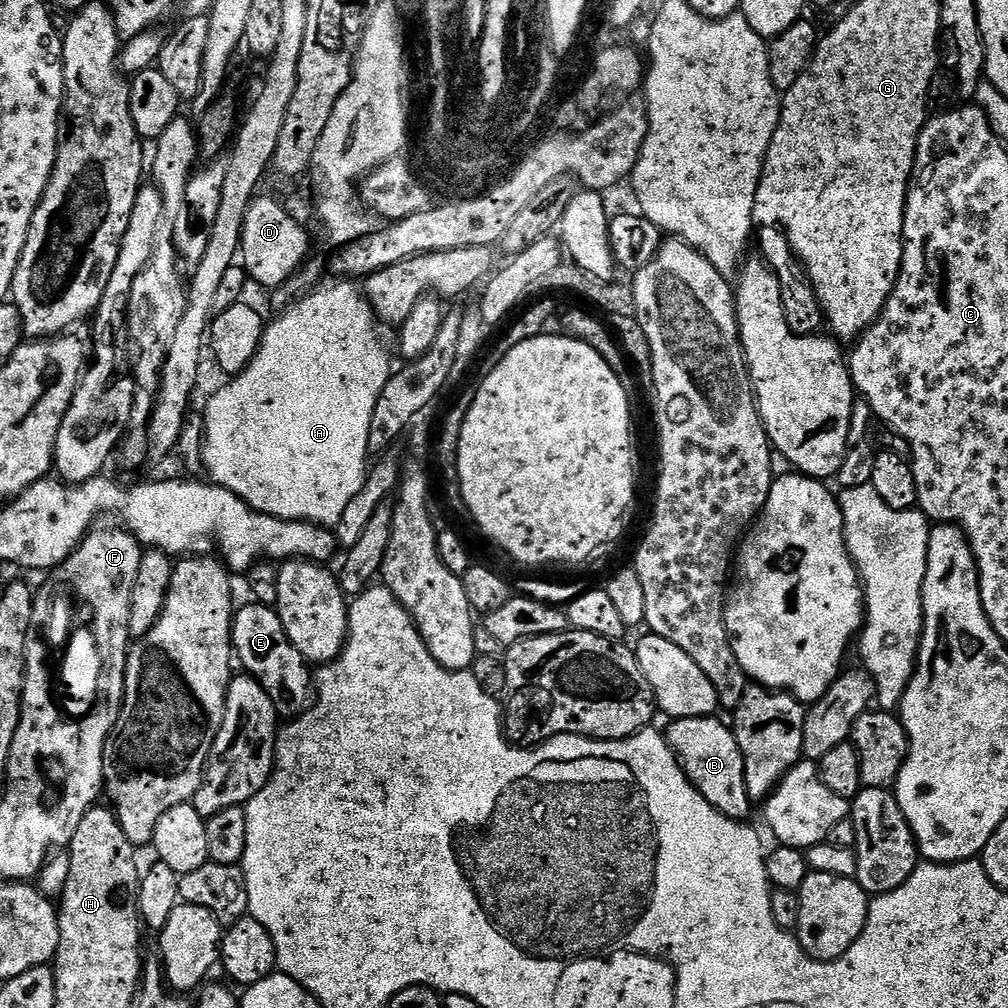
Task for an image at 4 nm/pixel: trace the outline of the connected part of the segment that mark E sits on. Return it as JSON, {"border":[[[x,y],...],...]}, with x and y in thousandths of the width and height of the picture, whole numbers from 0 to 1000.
{"border":[[[246,597],[243,603],[235,602],[230,612],[230,641],[235,656],[242,658],[241,666],[255,675],[268,690],[275,707],[282,712],[293,712],[307,701],[312,690],[312,667],[300,649],[288,637],[273,602]]]}

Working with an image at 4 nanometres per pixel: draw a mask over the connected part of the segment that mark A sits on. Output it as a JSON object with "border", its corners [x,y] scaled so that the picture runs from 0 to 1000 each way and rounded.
{"border":[[[345,276],[338,277],[336,280],[329,280],[326,286],[322,284],[314,285],[313,290],[306,291],[305,294],[299,294],[295,297],[294,301],[283,306],[274,313],[275,317],[265,322],[262,327],[262,334],[258,340],[258,346],[255,347],[254,353],[248,359],[248,363],[243,369],[239,369],[237,373],[229,374],[225,378],[226,382],[223,385],[218,385],[210,394],[206,397],[206,402],[202,405],[200,410],[200,416],[202,418],[202,447],[200,449],[200,464],[204,469],[206,467],[205,475],[211,480],[218,481],[219,484],[228,486],[238,496],[242,496],[246,499],[246,502],[254,508],[259,508],[265,512],[271,512],[277,516],[307,516],[310,520],[317,520],[320,524],[329,524],[335,518],[335,514],[339,514],[339,509],[343,507],[343,502],[347,502],[347,494],[351,494],[351,490],[355,490],[355,486],[359,486],[361,476],[365,472],[365,465],[367,463],[367,449],[365,446],[365,438],[367,433],[367,411],[371,411],[371,403],[373,402],[373,396],[375,391],[379,391],[379,383],[383,383],[383,379],[388,375],[391,368],[391,360],[389,361],[389,353],[385,350],[385,345],[381,342],[381,337],[377,334],[377,329],[373,326],[375,322],[375,314],[372,310],[369,309],[369,303],[365,301],[364,293],[360,289],[357,290],[352,286],[350,279]]]}

